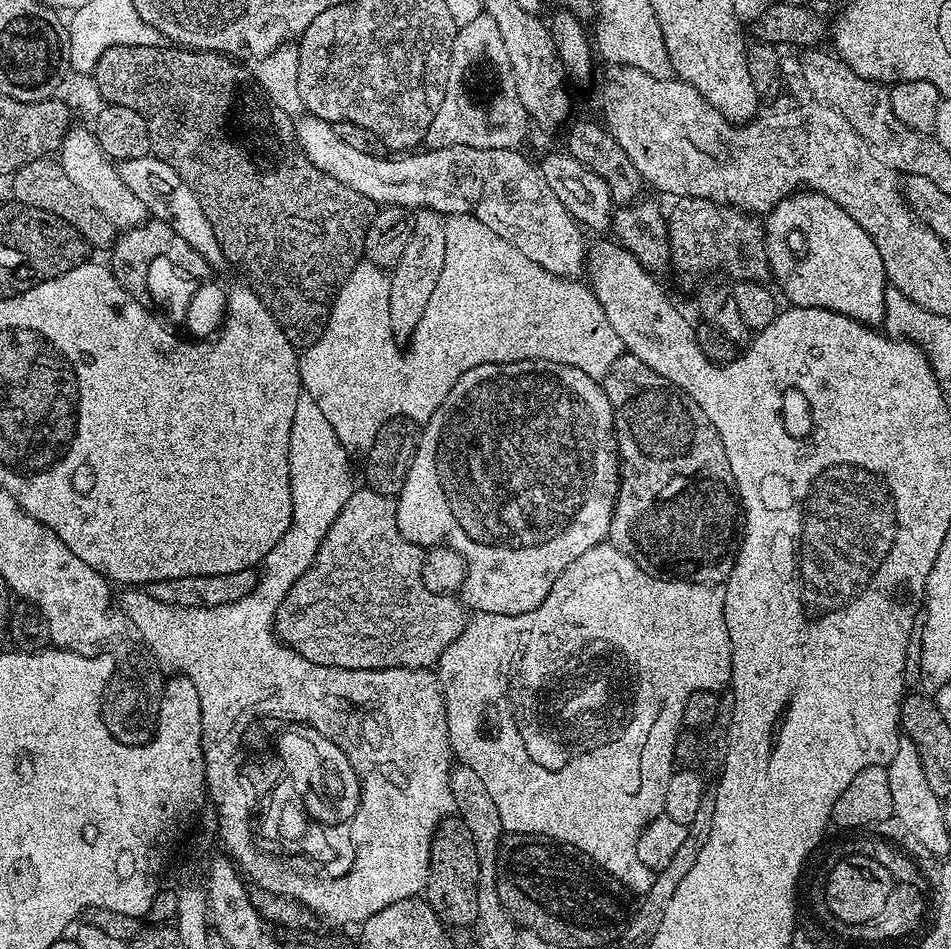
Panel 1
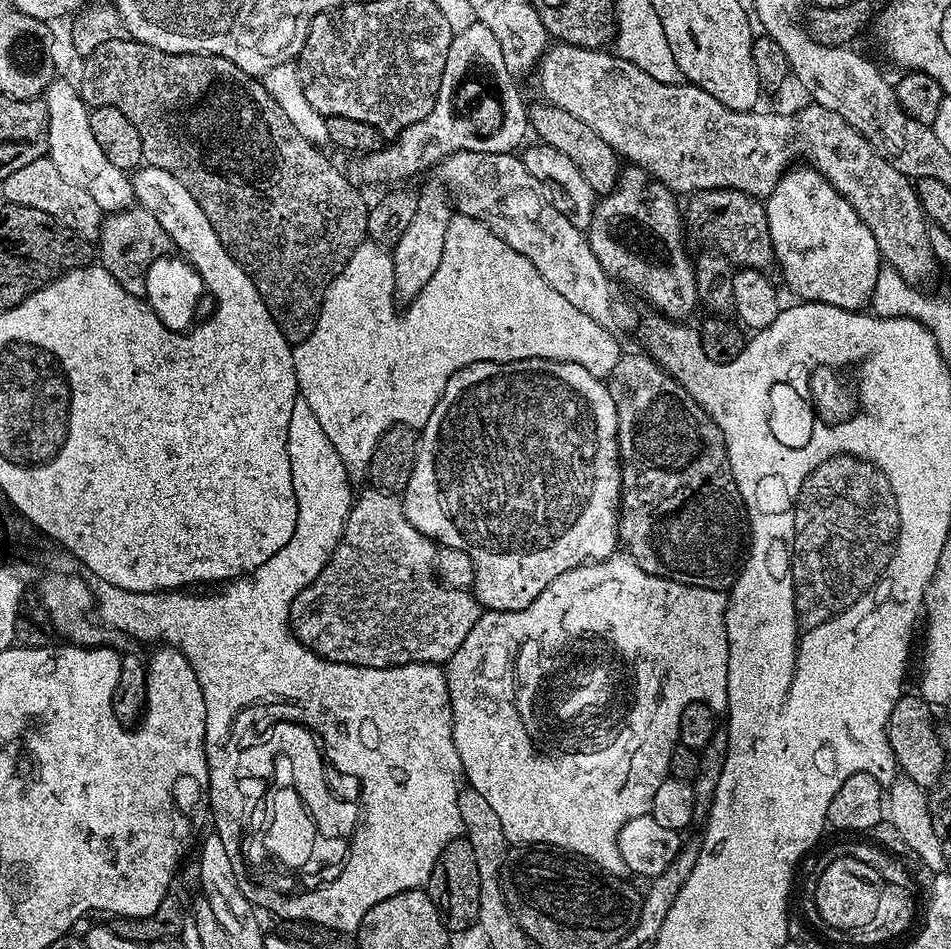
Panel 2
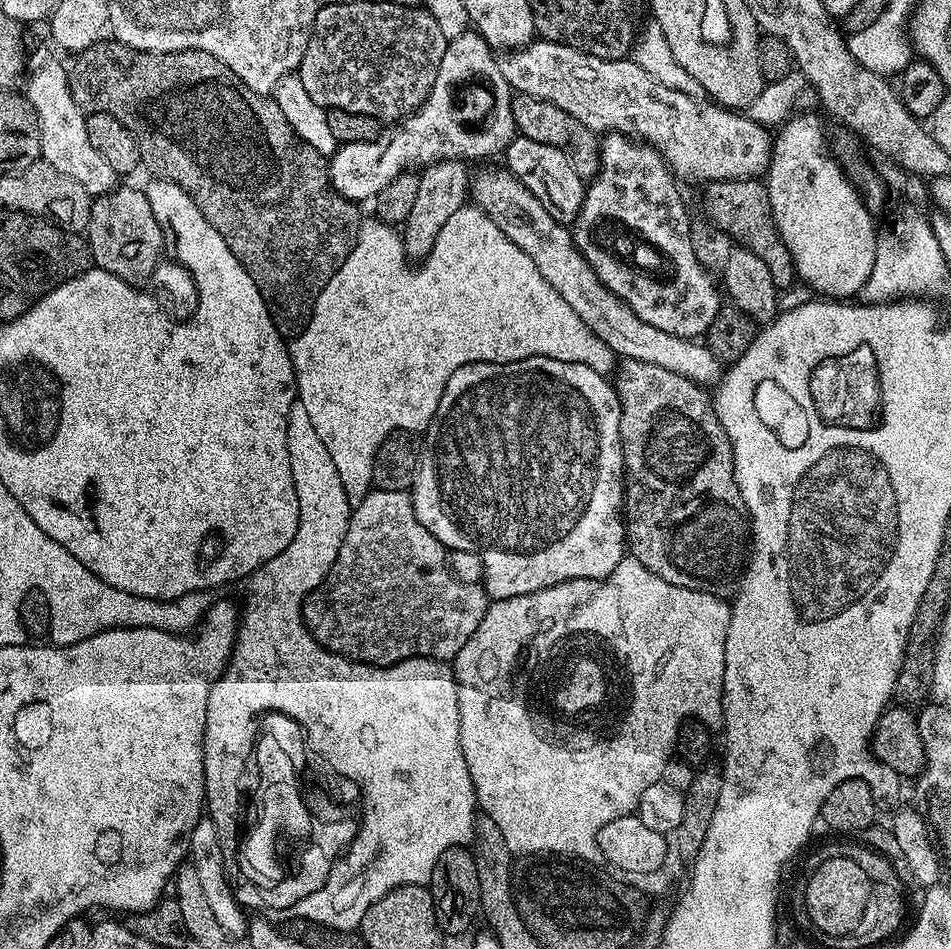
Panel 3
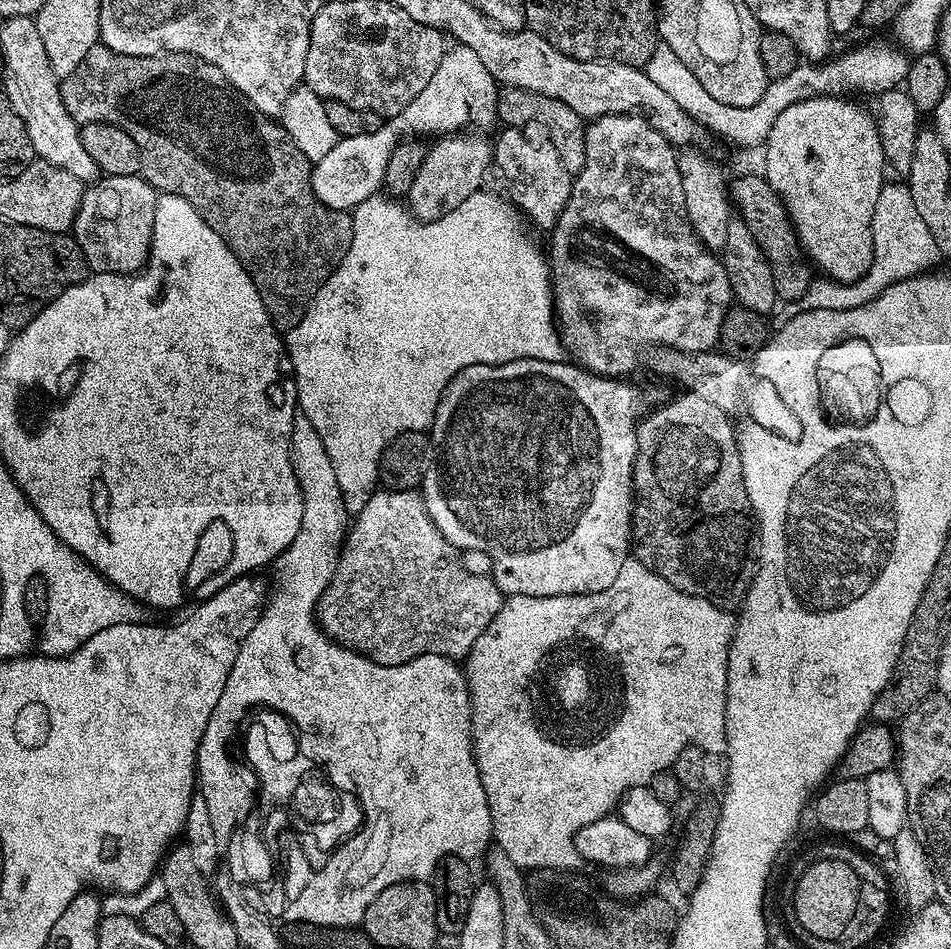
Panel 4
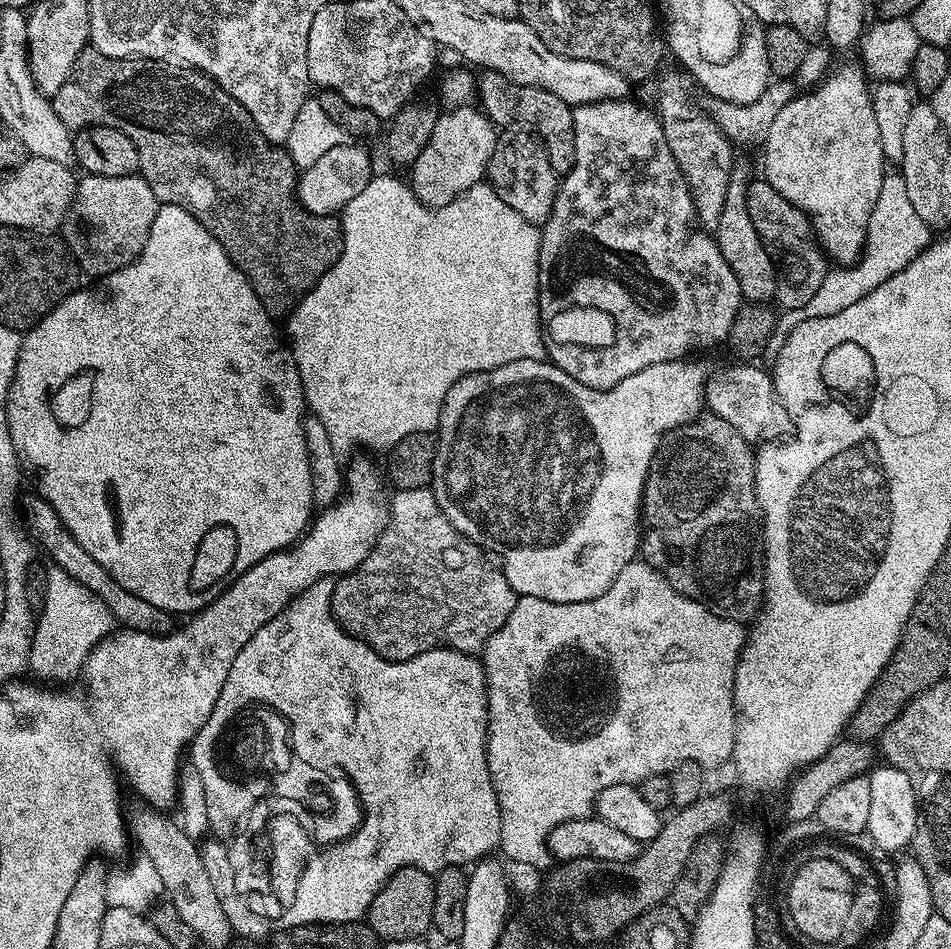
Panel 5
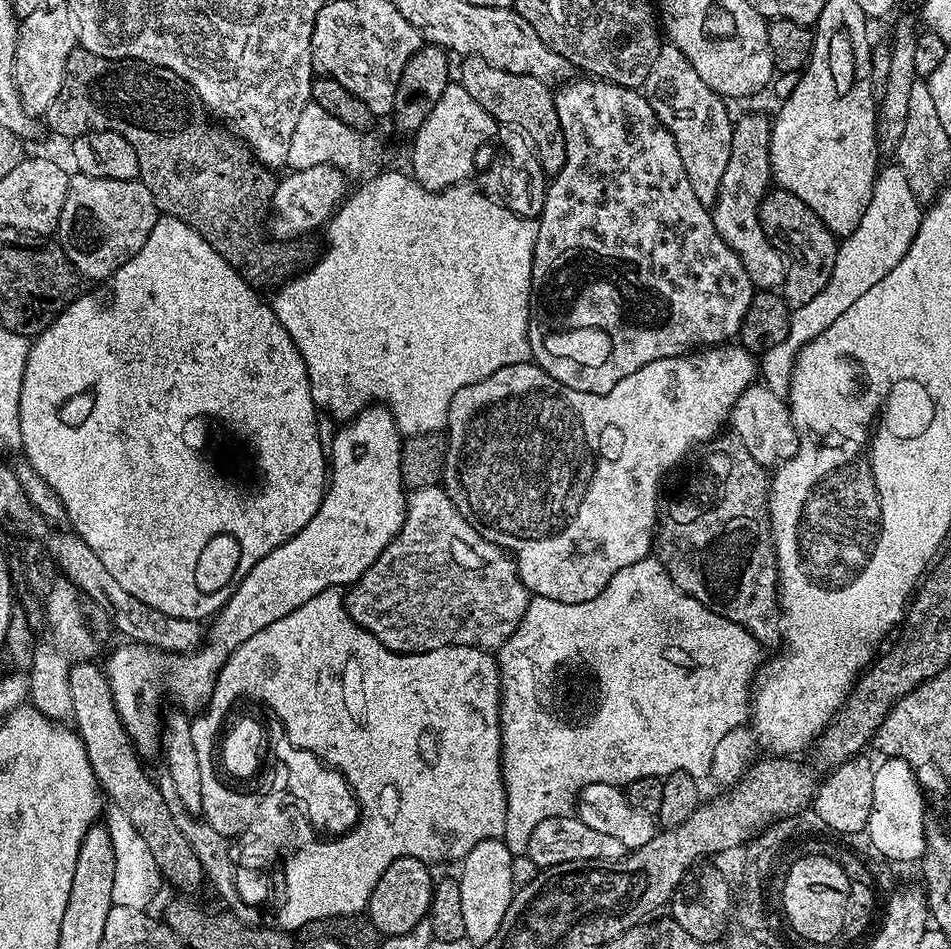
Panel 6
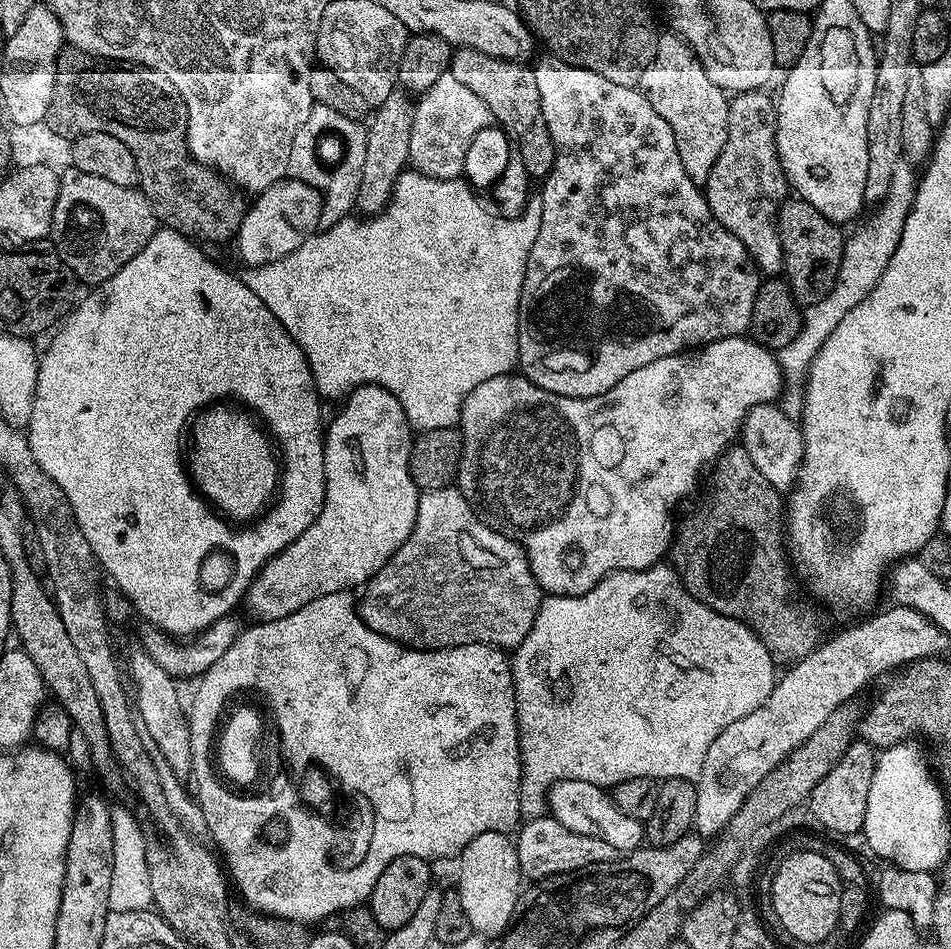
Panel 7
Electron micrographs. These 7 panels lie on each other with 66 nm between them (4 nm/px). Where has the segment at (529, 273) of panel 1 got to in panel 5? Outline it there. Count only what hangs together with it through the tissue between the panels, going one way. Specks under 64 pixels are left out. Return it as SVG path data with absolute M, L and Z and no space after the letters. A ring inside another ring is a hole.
M373 175L369 180L367 188L362 190L362 194L358 194L358 198L354 198L346 207L342 209L342 215L339 217L340 229L344 235L344 245L340 251L339 258L332 263L332 267L321 276L313 288L304 295L299 304L292 309L287 317L288 336L286 332L286 340L290 345L292 353L292 361L296 364L296 369L300 372L300 381L302 382L302 390L304 391L304 403L307 411L311 415L318 418L318 422L322 422L322 426L326 426L326 434L330 434L330 446L336 451L336 455L344 458L347 452L352 452L356 447L360 448L384 448L383 450L391 450L392 447L402 438L406 438L415 432L435 433L440 427L440 411L442 410L442 402L446 398L448 388L454 386L454 382L458 382L458 378L462 378L471 372L485 372L486 370L494 370L498 366L506 366L506 362L518 362L519 360L543 360L546 353L544 350L544 337L540 330L540 307L538 306L538 250L540 249L540 228L535 224L531 224L518 214L513 207L508 206L506 202L499 197L492 185L488 182L481 182L470 186L470 190L466 190L458 198L454 198L454 202L446 202L446 206L441 208L428 208L425 204L420 203L411 187L407 183L404 184L396 176L380 176Z

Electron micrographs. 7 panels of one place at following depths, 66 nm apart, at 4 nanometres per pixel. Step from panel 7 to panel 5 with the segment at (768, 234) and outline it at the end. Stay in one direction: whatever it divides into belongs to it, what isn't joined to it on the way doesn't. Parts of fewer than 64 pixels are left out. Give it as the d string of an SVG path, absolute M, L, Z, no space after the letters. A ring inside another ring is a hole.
M733 167L726 202L722 205L722 215L718 218L714 235L718 250L722 250L722 258L730 262L730 270L734 270L734 278L738 278L741 297L754 304L768 304L776 299L776 267L770 254L766 254L766 246L762 246L762 238L758 238L758 230L754 230L754 222L750 218L746 198L749 183L747 170Z

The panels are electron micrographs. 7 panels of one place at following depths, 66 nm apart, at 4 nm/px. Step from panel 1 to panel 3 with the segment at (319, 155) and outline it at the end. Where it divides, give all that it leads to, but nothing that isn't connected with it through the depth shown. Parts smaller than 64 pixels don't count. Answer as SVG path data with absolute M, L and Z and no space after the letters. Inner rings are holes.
M506 167L484 168L477 176L475 173L470 180L470 200L475 207L484 209L498 226L498 230L502 230L502 234L510 238L510 242L514 242L518 250L522 250L522 254L529 256L530 262L538 266L538 274L542 274L542 278L546 278L546 282L550 282L550 286L558 290L566 306L570 306L570 310L574 310L574 314L578 314L578 318L582 318L582 322L586 322L590 331L598 338L602 338L602 342L606 342L606 346L610 346L610 350L616 353L617 357L638 362L654 362L654 366L662 366L662 370L674 370L674 374L682 374L682 378L701 386L712 386L719 381L722 365L719 358L708 349L707 343L699 339L687 340L681 336L671 336L666 334L666 330L658 330L658 326L642 323L634 314L634 310L630 310L628 304L618 299L609 288L605 288L598 274L594 274L594 270L584 261L584 255L572 241L571 231L552 218L542 206L542 202Z

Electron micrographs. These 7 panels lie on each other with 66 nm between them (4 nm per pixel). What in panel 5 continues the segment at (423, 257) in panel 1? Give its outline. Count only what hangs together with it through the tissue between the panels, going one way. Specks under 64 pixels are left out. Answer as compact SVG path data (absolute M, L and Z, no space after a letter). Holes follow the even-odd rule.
M452 106L444 111L437 115L430 142L426 142L422 154L410 165L412 192L428 208L441 208L446 202L454 202L470 186L485 179L498 135L497 125L479 107Z

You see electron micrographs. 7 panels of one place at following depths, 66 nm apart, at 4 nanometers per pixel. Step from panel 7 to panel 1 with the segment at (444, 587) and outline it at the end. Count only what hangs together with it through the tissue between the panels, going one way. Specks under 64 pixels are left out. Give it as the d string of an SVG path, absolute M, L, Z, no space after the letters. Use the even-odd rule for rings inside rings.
M367 486L357 487L346 506L342 506L342 514L334 518L334 526L330 526L326 538L322 538L310 570L282 598L276 611L277 636L302 658L318 666L346 670L428 670L439 665L446 646L462 634L466 609L455 595L443 596L426 590L426 582L422 582L424 553L421 545L410 542L398 530L393 497L378 494Z

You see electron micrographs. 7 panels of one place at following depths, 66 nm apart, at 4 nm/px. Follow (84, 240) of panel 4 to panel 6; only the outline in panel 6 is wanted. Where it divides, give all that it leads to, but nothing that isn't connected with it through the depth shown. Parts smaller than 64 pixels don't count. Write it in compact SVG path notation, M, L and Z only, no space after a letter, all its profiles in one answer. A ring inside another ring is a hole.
M76 172L68 177L66 202L54 239L85 281L103 282L144 250L157 219L154 198L140 179L107 180Z

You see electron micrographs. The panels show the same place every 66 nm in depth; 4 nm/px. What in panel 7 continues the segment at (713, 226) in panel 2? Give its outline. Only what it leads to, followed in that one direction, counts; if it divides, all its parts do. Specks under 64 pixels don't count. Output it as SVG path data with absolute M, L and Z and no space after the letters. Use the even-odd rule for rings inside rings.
M789 198L780 205L776 213L776 229L782 242L784 271L788 287L796 295L796 301L802 306L818 302L826 297L834 286L842 263L846 241L845 229L830 218L818 214L810 202L799 198Z

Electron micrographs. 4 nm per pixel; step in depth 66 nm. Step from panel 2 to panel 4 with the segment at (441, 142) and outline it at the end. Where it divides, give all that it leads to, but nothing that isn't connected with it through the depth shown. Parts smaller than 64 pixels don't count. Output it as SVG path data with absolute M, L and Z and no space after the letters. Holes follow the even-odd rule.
M456 44L445 51L442 62L438 62L438 70L426 82L426 87L406 110L397 116L387 117L374 134L362 134L359 138L339 137L312 166L312 192L316 200L327 208L348 212L357 208L366 198L377 195L384 183L386 162L390 162L390 154L394 146L405 138L439 138L449 134L473 129L488 130L498 124L496 111L500 88L498 82L482 66L478 54L465 44Z

